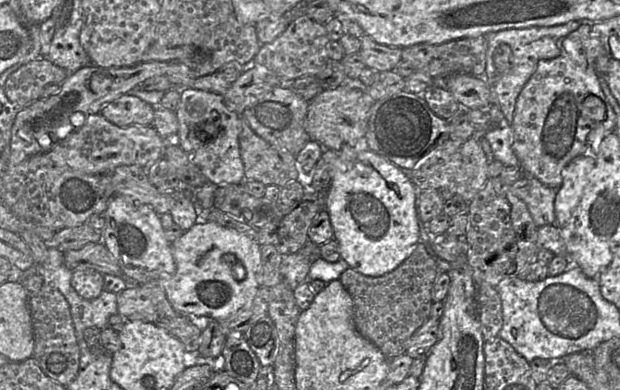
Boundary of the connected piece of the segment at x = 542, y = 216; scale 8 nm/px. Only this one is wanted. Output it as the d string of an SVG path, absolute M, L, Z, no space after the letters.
M522 171L522 176L529 182L528 195L524 199L528 210L535 222L540 227L556 223L555 197L558 188L549 187L540 182L527 171Z

